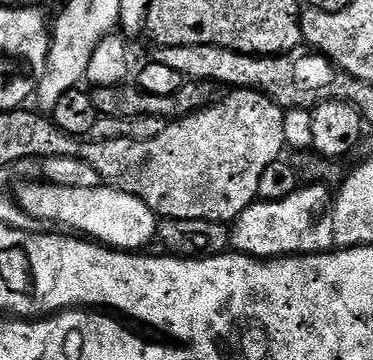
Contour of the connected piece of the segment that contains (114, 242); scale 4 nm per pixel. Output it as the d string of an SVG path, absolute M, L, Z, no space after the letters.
M37 180L24 182L16 192L18 206L29 215L31 222L51 221L54 224L51 226L93 239L107 249L142 251L145 245L155 244L160 218L152 211L152 207L134 195L109 187L84 189L51 185L45 180Z

